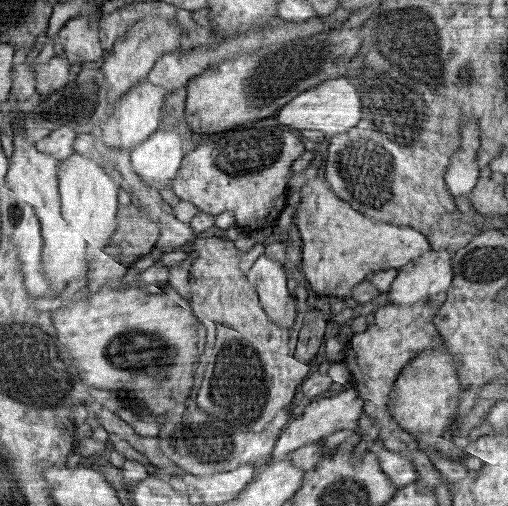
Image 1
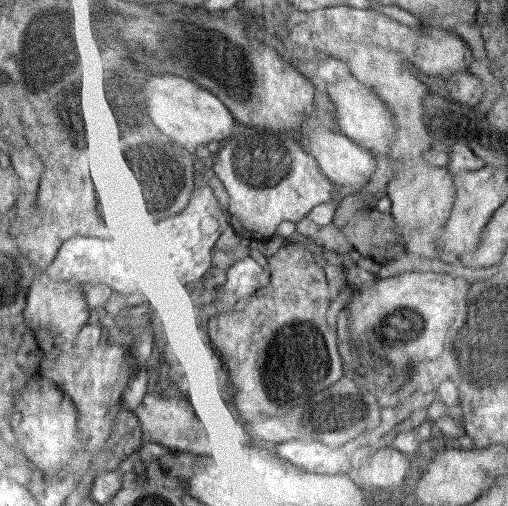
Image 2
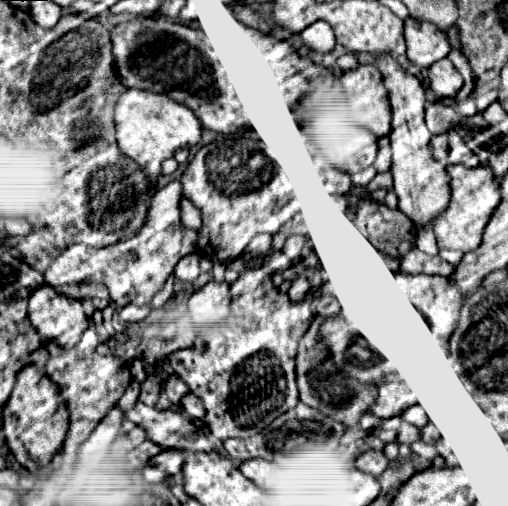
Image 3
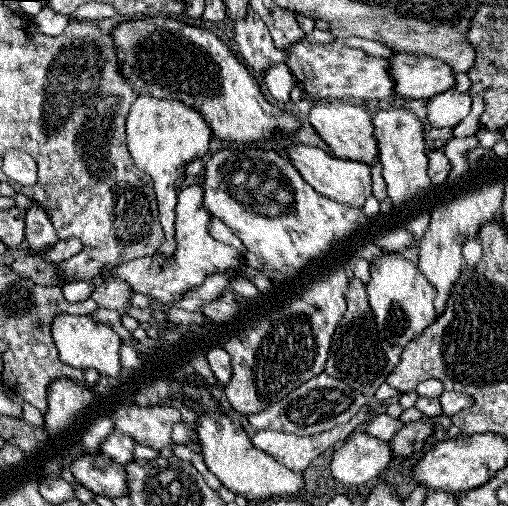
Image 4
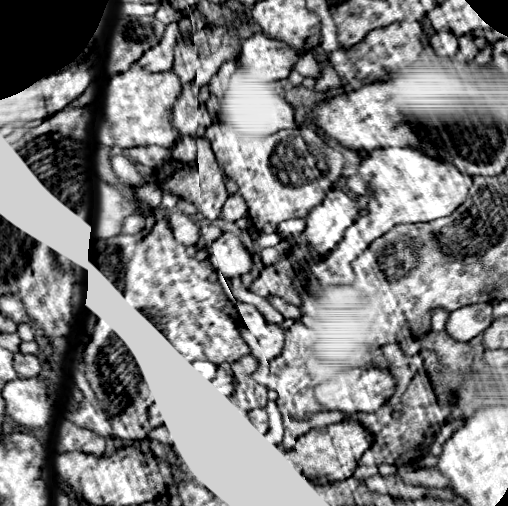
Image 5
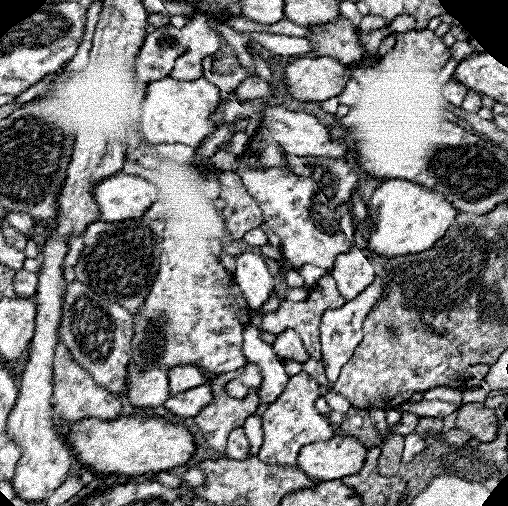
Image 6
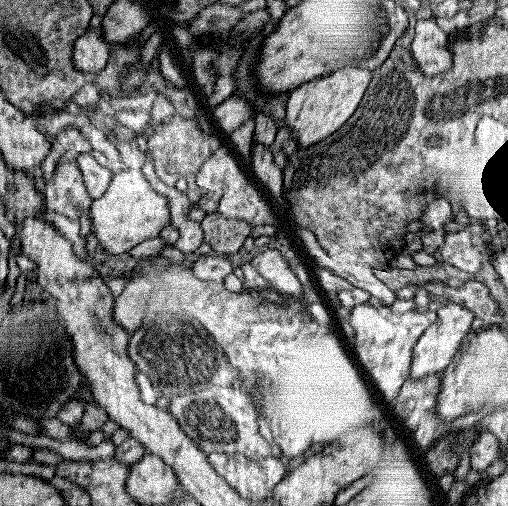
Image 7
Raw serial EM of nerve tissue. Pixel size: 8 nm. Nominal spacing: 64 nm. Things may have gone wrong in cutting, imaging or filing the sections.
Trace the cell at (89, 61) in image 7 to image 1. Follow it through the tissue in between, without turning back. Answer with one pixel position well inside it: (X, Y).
(52, 76)

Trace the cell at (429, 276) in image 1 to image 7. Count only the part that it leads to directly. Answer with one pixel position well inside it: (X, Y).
(436, 348)

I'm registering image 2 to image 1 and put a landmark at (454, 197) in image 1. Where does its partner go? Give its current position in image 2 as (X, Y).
(37, 186)

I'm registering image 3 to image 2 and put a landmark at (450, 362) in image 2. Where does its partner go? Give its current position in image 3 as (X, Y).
(458, 365)

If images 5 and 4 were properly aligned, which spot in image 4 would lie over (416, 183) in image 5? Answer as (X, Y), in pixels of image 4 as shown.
(165, 133)

